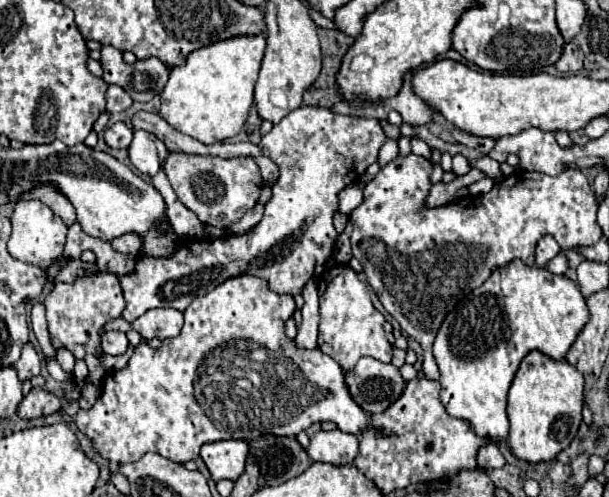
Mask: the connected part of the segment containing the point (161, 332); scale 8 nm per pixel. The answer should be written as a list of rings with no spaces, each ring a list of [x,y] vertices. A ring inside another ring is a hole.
[[[150,309],[134,321],[114,319],[110,323],[106,323],[104,331],[110,331],[110,329],[118,329],[118,331],[124,331],[124,333],[138,331],[142,335],[142,339],[158,337],[160,341],[164,341],[164,339],[176,337],[180,333],[182,313],[176,311],[176,309]]]

